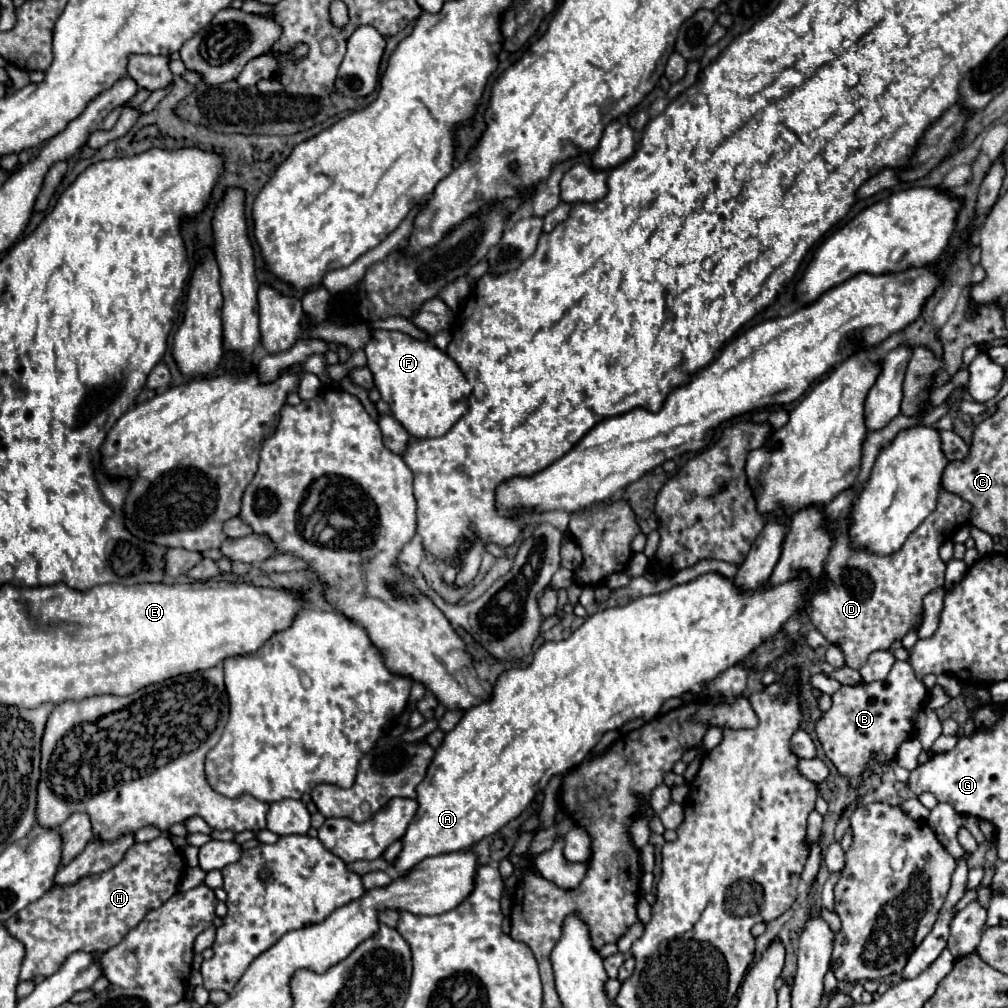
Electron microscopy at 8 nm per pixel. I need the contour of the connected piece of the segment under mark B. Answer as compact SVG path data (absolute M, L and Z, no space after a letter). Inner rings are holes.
M904 660L894 662L894 666L890 668L884 682L860 682L860 684L854 684L854 686L842 686L838 692L832 694L830 710L824 712L820 716L820 720L816 722L816 736L822 744L826 758L838 768L842 778L850 780L850 786L858 788L862 784L862 774L866 770L870 770L872 760L886 764L886 762L892 762L896 758L898 746L904 740L914 736L914 722L912 720L914 720L914 714L920 708L924 708L926 694L928 694L928 688L924 686L922 680L916 678L912 666Z

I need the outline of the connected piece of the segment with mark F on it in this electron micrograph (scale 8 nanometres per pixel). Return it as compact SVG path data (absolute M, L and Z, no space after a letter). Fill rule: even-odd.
M374 330L372 340L364 346L364 354L382 400L410 436L442 436L466 412L472 386L464 380L458 364L438 350L434 342L416 340L404 332Z

